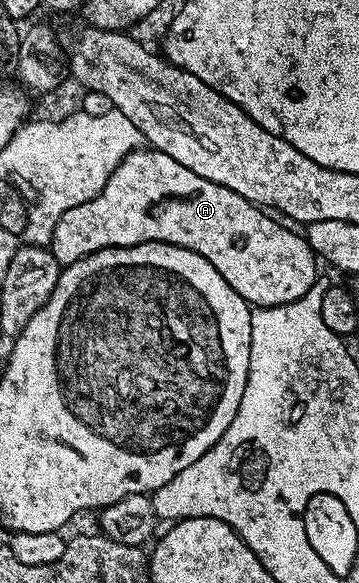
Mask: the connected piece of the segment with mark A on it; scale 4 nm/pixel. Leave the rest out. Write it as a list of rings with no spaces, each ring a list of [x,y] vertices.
[[[142,148],[132,150],[119,168],[111,172],[111,180],[107,180],[99,196],[63,212],[59,224],[55,224],[51,249],[55,260],[62,267],[67,267],[75,260],[105,250],[108,246],[138,246],[140,242],[175,244],[191,252],[199,252],[199,256],[215,264],[215,272],[219,272],[219,276],[223,276],[223,280],[227,280],[227,284],[231,284],[231,288],[235,288],[250,307],[286,306],[299,300],[299,296],[306,294],[318,281],[319,258],[298,231],[296,234],[280,226],[276,220],[272,213],[239,196],[239,192],[231,192],[231,188],[223,188],[223,184],[195,176],[191,168],[183,168],[179,160],[171,160],[167,152]]]

